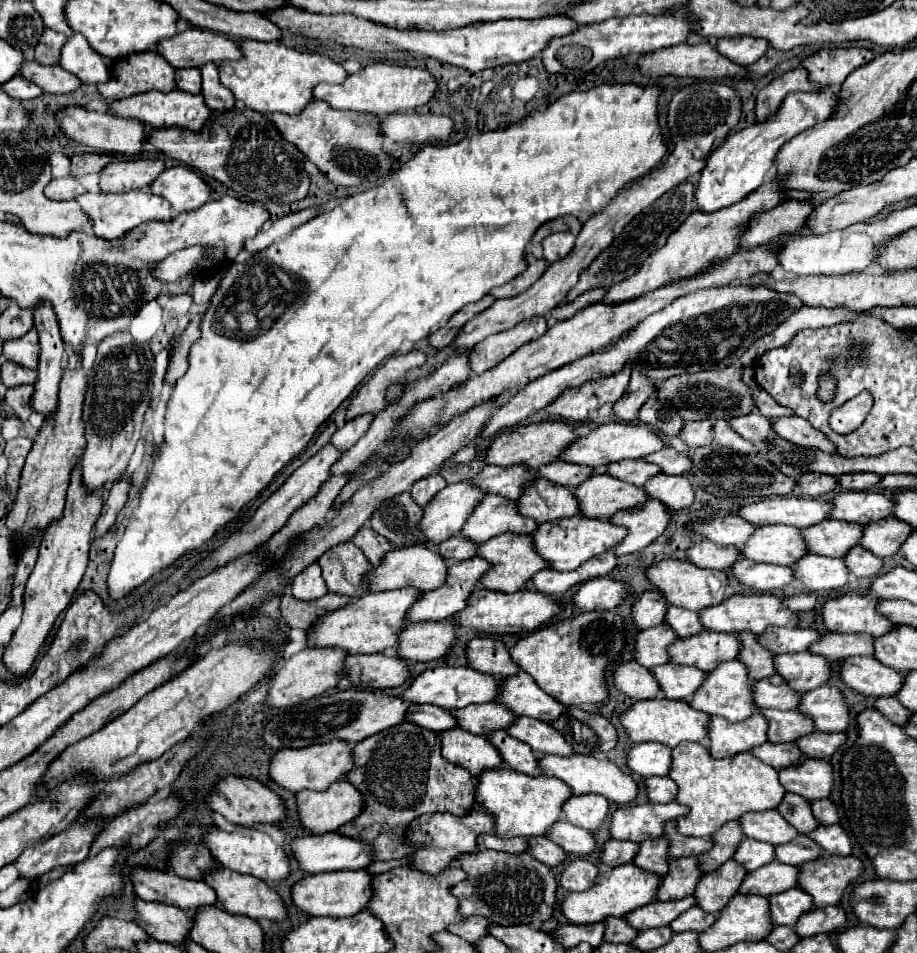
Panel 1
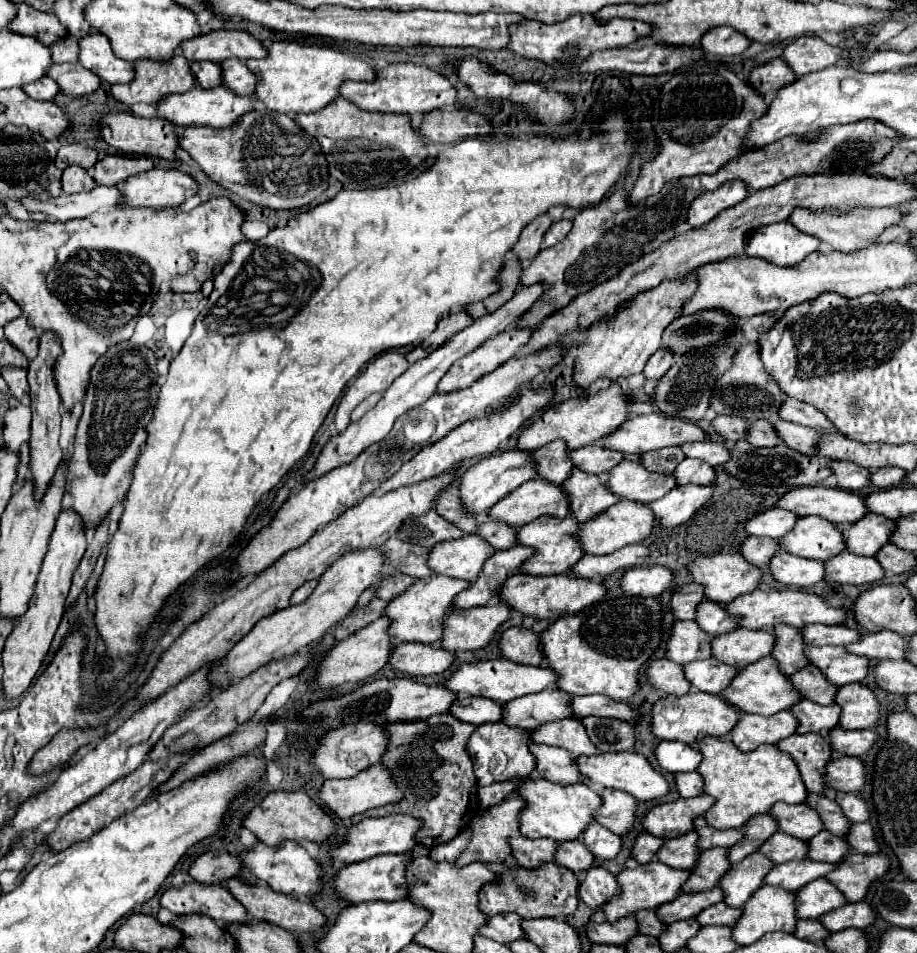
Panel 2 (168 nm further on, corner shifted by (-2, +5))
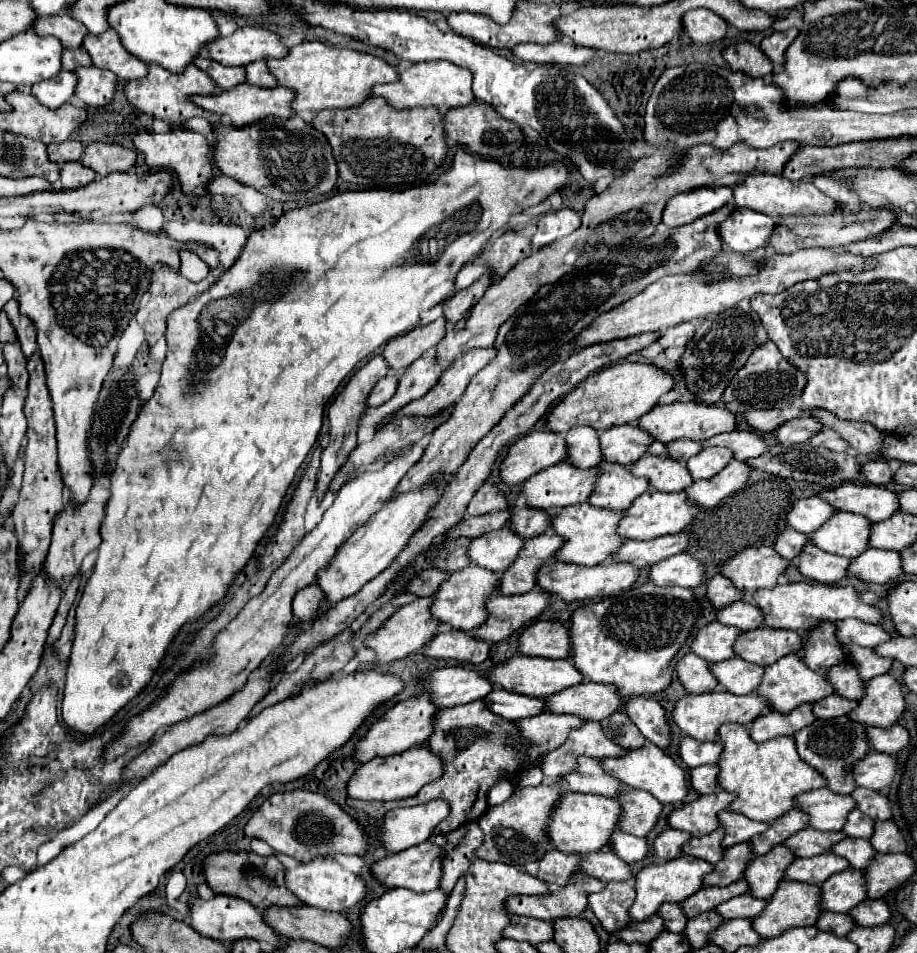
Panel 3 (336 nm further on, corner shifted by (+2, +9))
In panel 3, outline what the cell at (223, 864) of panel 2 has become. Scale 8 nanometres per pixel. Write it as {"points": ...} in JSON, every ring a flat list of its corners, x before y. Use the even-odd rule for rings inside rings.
{"points":[[221,851,221,853,213,853,205,859,205,867,203,867,207,885,217,893,217,895,227,895,227,897,237,897,237,899,245,899,249,903,253,903,253,907,265,911,269,907,299,907,303,905,285,885,285,867,281,861,277,861,275,857,267,857,257,855,257,853,247,853,247,851]]}

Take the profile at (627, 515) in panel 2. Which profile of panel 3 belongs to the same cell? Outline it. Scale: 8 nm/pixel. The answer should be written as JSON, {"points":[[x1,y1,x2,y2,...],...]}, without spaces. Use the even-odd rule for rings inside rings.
{"points":[[655,489,647,491,647,495,641,495,635,499,633,507,627,509,627,515,623,517,623,523,619,525,619,533,627,535,629,539,655,539,669,533,681,533,703,509,687,497,685,491,681,493,659,493]]}

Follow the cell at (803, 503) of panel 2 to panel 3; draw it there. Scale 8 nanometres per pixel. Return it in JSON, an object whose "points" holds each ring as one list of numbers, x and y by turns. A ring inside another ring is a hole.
{"points":[[843,483,841,487,823,491,819,495,831,499,831,503,835,503,835,507,839,507,841,511,867,515,875,523,885,521,899,511,897,493,871,483]]}

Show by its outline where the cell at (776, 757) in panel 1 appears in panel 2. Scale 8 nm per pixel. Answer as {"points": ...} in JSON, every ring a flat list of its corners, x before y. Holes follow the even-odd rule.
{"points":[[805,733,805,735,789,735,787,739,777,743,779,751,793,757,793,761,799,767,801,779,807,787,807,791,823,793,823,767,831,759,833,751,825,739,825,733]]}

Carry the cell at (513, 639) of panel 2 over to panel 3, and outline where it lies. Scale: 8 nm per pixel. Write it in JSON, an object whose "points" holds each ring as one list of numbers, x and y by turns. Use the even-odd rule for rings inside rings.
{"points":[[535,621,521,631,519,647,523,655,567,659,571,655,571,633,559,621]]}

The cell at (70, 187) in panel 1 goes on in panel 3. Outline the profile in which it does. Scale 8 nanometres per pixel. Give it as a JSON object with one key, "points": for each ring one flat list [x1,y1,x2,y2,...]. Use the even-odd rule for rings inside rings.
{"points":[[71,161,65,163,61,169,61,183,67,189,77,189,83,187,87,183,91,183,97,177,97,173,89,167,85,167,81,161]]}

